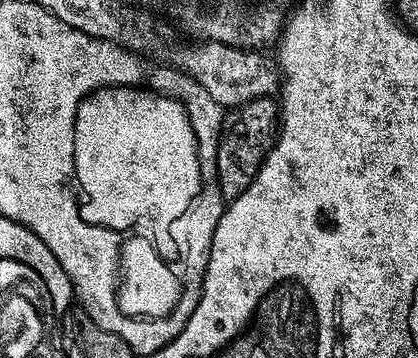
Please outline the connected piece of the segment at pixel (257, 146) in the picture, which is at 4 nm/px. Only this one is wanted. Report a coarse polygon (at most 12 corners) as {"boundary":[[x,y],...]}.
{"boundary":[[274,96],[232,108],[215,143],[224,202],[253,183],[275,145]]}

